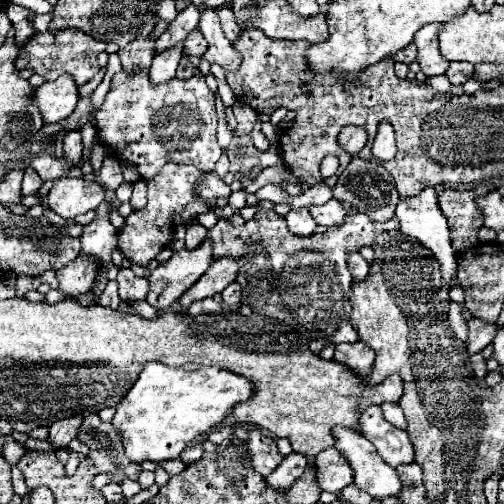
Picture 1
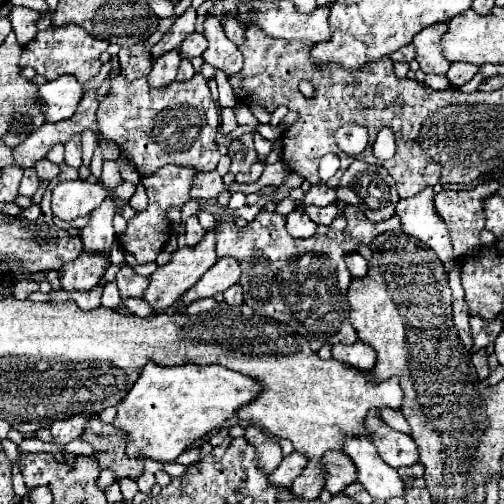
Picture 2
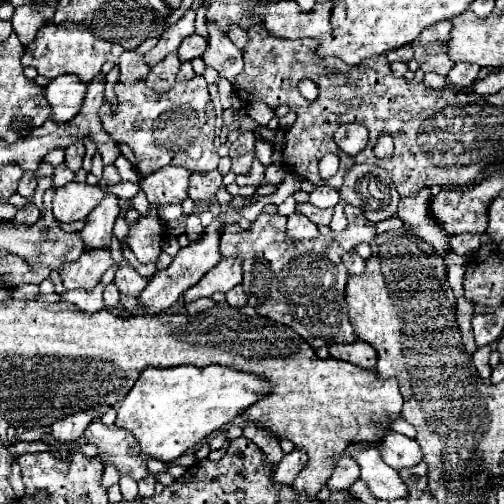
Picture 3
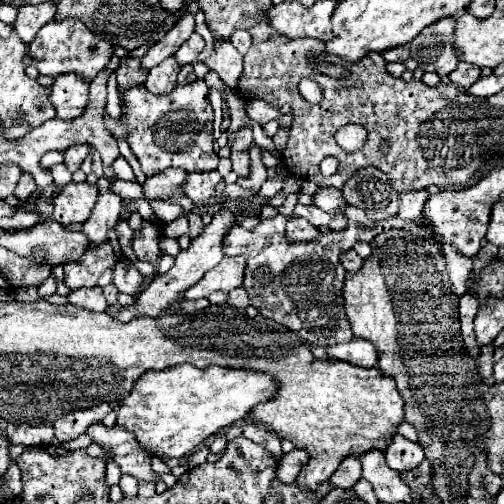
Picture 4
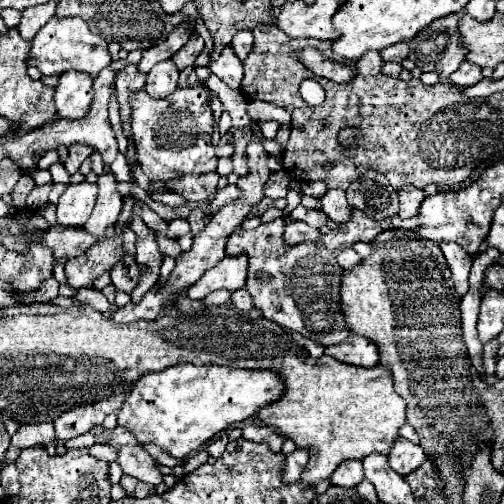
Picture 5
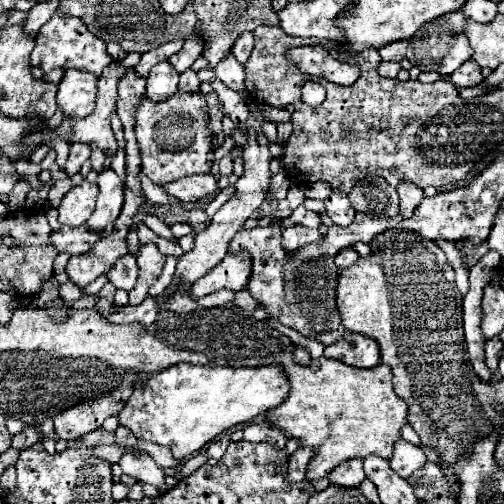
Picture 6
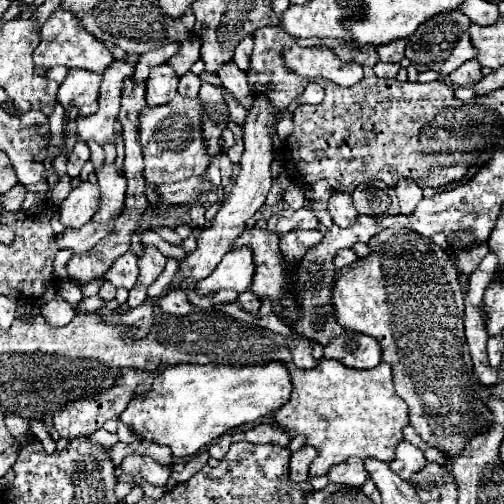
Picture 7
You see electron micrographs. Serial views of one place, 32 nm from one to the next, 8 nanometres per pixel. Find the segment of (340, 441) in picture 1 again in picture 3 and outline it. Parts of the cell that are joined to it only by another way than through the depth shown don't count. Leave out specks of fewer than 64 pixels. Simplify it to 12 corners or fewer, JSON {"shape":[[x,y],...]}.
{"shape":[[352,444],[360,480],[378,500],[408,498],[408,488],[376,446]]}

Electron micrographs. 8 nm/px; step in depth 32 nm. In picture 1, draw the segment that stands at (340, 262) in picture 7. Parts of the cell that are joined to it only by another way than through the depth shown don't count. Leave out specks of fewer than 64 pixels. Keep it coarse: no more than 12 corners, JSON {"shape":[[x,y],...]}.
{"shape":[[356,252],[348,256],[348,270],[354,280],[368,276],[370,264]]}

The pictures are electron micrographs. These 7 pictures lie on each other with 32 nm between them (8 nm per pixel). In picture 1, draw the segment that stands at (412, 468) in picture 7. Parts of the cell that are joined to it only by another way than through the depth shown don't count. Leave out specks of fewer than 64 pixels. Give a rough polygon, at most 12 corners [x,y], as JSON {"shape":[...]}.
{"shape":[[378,406],[360,416],[362,434],[392,468],[414,462],[408,434]]}

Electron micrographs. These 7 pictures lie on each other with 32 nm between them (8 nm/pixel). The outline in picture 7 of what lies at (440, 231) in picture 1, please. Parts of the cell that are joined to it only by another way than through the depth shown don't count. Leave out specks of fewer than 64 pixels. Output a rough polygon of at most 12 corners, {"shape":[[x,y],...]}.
{"shape":[[400,178],[396,194],[402,214],[414,210],[422,190],[414,180]]}

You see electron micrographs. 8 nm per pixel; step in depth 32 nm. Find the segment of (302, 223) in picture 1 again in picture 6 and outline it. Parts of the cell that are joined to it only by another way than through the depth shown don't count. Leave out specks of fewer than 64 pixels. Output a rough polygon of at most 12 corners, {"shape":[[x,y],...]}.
{"shape":[[290,226],[282,232],[282,246],[294,254],[322,238],[318,230]]}

